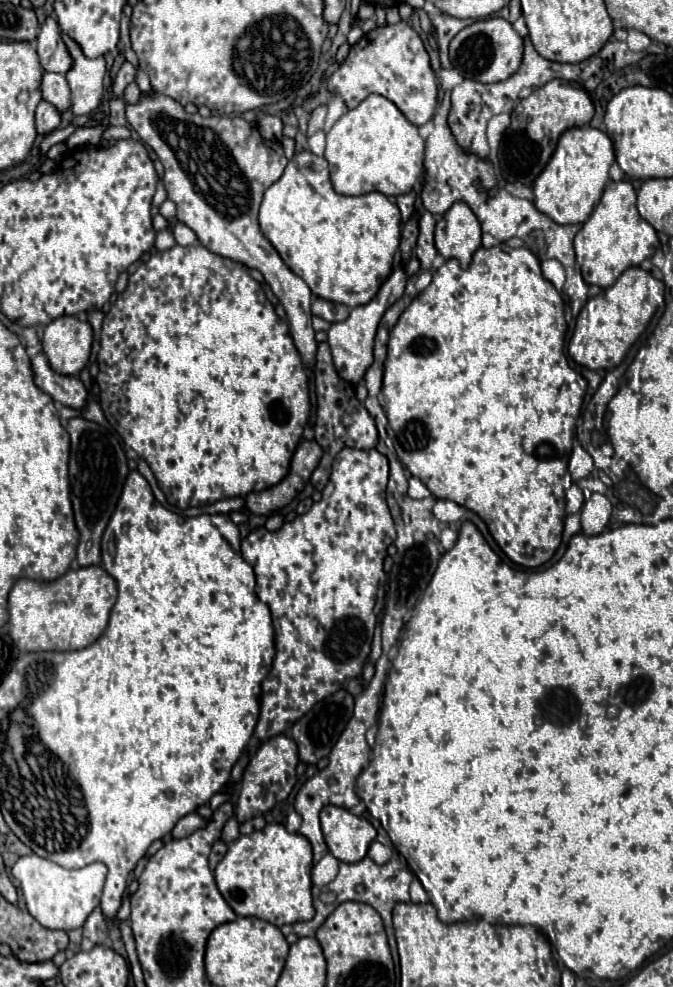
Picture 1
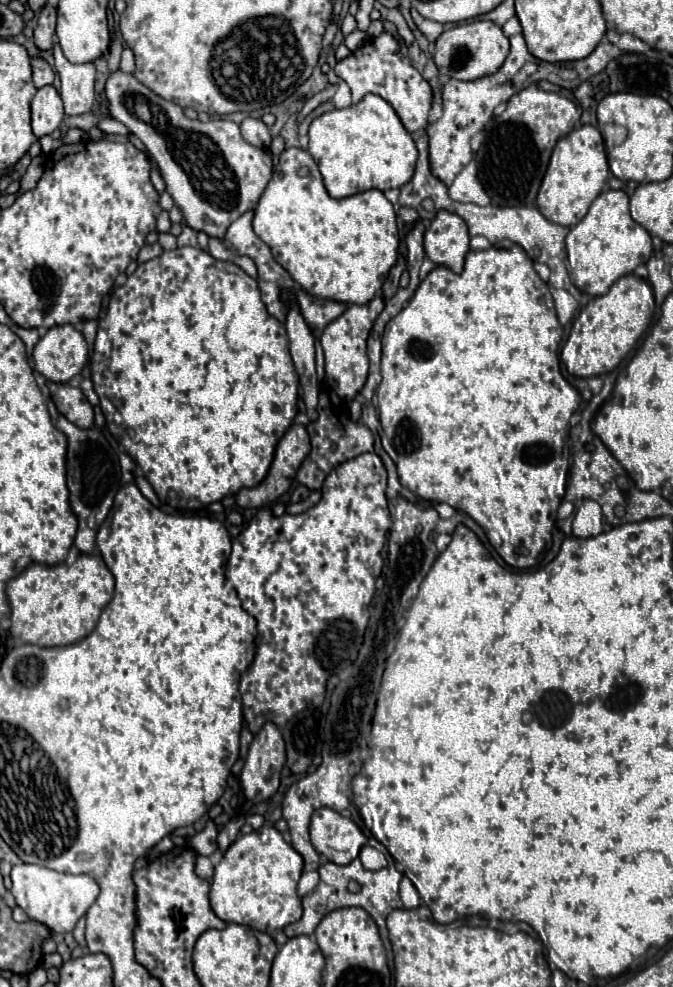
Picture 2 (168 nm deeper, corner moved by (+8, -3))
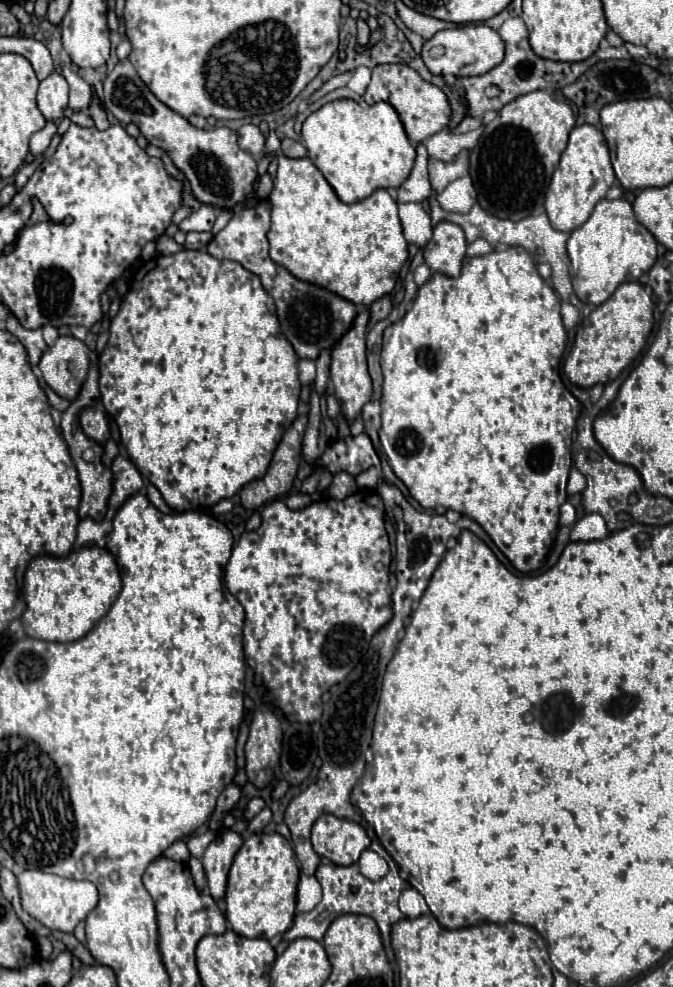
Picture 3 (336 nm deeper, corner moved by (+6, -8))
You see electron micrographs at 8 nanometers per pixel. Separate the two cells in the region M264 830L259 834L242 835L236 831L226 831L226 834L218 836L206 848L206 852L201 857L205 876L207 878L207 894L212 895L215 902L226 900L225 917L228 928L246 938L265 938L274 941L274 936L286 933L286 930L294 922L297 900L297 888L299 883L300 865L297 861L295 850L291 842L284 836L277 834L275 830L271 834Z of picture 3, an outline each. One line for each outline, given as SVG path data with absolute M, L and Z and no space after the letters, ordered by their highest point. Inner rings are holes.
M264 830L259 834L244 835L241 848L232 862L225 894L226 908L225 917L227 918L228 928L246 938L265 938L268 941L274 941L274 936L286 933L286 930L294 922L297 900L297 888L299 883L300 865L297 861L295 850L291 842L284 836L277 834L275 830L271 834Z
M226 831L209 844L201 857L209 889L207 894L212 895L215 902L225 899L228 874L243 839L244 835L239 832Z

